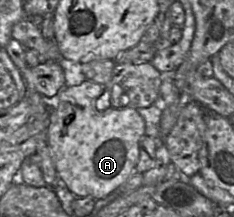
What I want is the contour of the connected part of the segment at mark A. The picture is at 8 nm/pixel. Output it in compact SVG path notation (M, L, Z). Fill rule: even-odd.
M85 79L77 86L66 86L52 101L47 141L58 176L76 196L102 199L126 182L136 170L139 145L145 135L145 121L133 107L99 111L96 101L104 86Z

